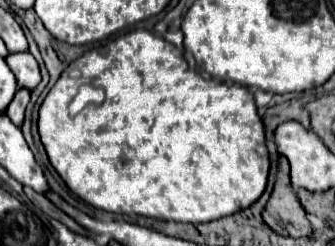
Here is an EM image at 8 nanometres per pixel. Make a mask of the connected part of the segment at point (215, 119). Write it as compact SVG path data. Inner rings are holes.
M145 29L129 31L75 59L39 109L39 135L51 165L67 187L89 205L109 213L209 223L251 207L269 181L271 159L265 125L257 115L253 93L241 85L203 79L189 69L181 49ZM85 83L103 87L105 101L99 107L83 109L71 119L67 105Z

